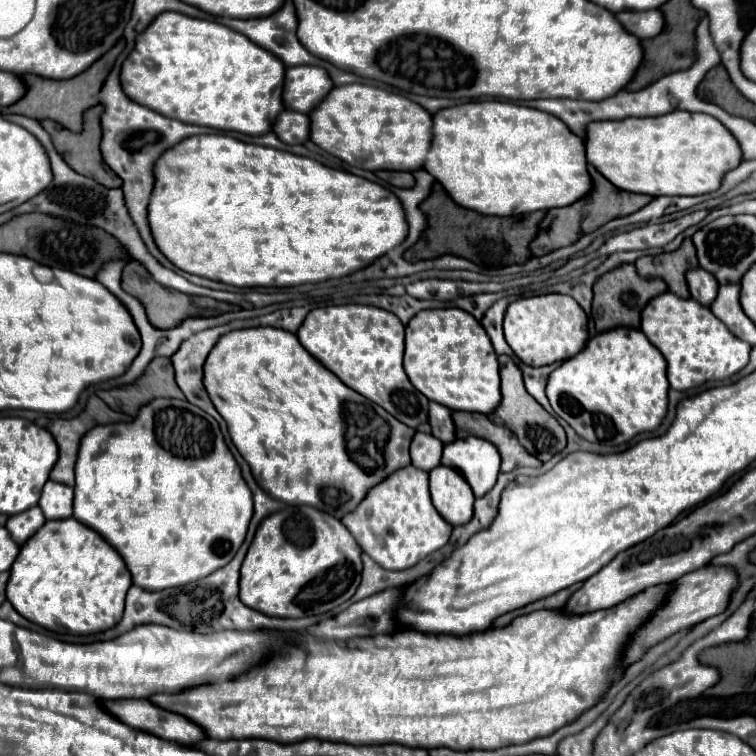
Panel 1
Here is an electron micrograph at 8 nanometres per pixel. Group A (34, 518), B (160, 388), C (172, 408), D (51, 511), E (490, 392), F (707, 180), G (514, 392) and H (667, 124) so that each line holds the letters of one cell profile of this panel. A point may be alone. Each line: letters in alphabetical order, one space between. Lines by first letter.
A
B
C
D
E
F H
G

